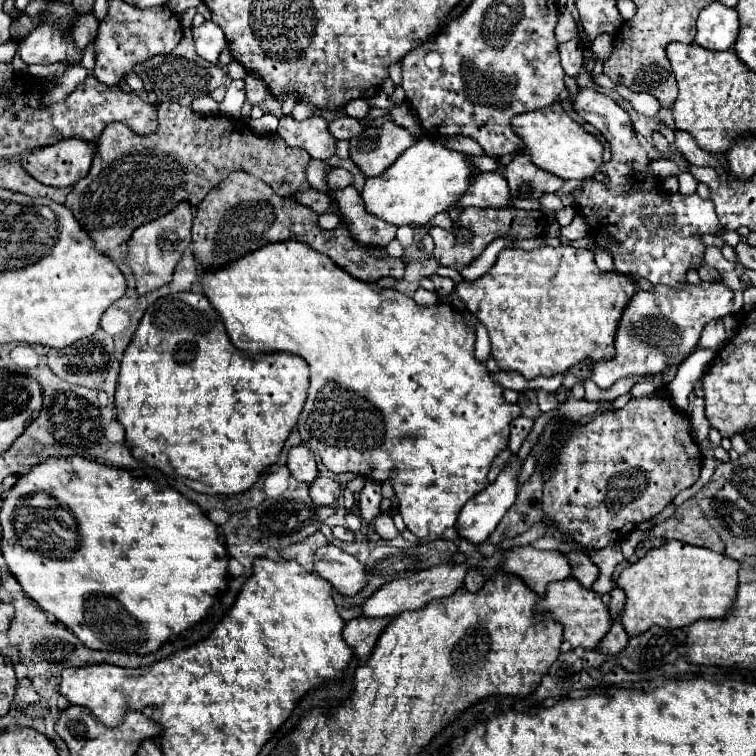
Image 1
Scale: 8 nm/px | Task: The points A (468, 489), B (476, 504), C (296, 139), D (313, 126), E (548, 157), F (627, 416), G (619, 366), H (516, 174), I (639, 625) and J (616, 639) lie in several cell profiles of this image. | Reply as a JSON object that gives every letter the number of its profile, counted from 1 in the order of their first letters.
{"A":1,"B":2,"C":3,"D":3,"E":4,"F":5,"G":6,"H":7,"I":8,"J":9}

